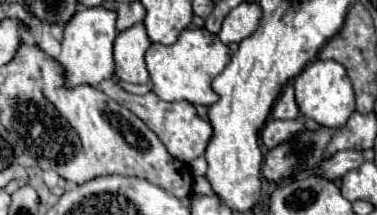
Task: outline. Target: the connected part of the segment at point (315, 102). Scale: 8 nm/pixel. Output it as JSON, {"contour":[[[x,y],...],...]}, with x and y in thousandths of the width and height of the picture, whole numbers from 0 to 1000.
{"contour":[[[836,279],[782,363],[782,456],[793,521],[851,586],[899,595],[942,521],[942,428],[915,316],[889,279]]]}

